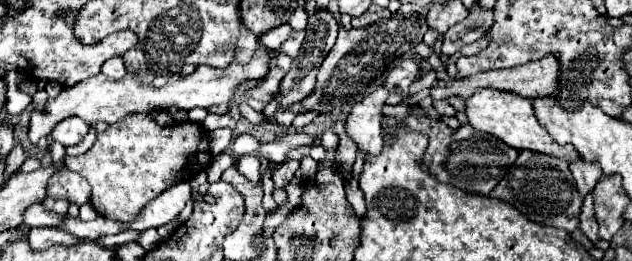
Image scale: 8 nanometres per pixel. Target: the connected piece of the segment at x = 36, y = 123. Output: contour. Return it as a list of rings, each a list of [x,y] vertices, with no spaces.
[[[258,47],[254,51],[254,57],[250,59],[250,63],[238,63],[236,59],[224,67],[224,69],[214,69],[208,65],[200,65],[196,67],[196,71],[188,77],[180,77],[174,75],[174,81],[156,89],[156,87],[142,87],[136,83],[136,79],[132,77],[124,77],[124,79],[108,79],[106,75],[98,73],[90,79],[84,79],[80,83],[76,83],[74,87],[62,89],[58,97],[48,99],[46,107],[42,111],[34,111],[30,117],[30,125],[28,125],[28,139],[30,143],[38,143],[40,137],[50,135],[50,131],[64,121],[66,117],[80,117],[84,119],[88,125],[96,123],[96,121],[104,121],[108,125],[116,123],[118,119],[130,115],[130,113],[150,113],[154,109],[166,109],[166,107],[180,107],[180,109],[194,109],[194,107],[210,107],[210,105],[218,105],[218,103],[228,103],[234,95],[234,89],[238,85],[242,85],[244,81],[250,79],[264,79],[266,73],[270,71],[270,51],[266,47]]]

